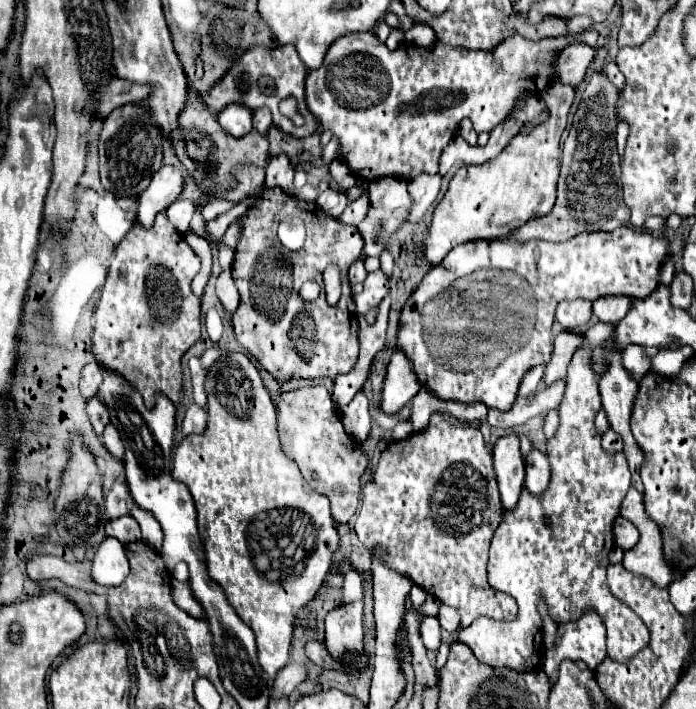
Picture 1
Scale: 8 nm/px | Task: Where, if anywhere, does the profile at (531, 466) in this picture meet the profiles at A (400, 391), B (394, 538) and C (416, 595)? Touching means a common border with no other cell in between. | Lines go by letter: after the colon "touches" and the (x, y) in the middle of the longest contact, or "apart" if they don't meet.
A: apart
B: apart
C: apart

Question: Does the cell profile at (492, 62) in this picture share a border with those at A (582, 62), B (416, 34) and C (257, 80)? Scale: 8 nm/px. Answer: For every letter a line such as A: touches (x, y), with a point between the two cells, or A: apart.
A: touches (558, 53)
B: touches (420, 46)
C: touches (306, 103)

